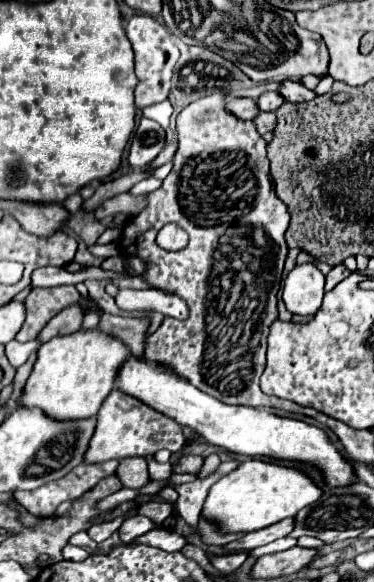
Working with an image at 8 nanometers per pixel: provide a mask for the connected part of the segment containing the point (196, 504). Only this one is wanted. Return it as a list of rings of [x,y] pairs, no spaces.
[[[231,460],[231,462],[221,462],[219,468],[209,474],[207,478],[197,478],[195,482],[191,484],[173,484],[173,488],[177,490],[179,494],[179,500],[175,502],[177,506],[177,512],[179,516],[189,524],[189,528],[197,528],[199,524],[199,514],[201,514],[201,508],[203,508],[203,502],[207,498],[207,492],[209,488],[213,486],[213,482],[221,480],[225,474],[229,474],[231,470],[235,470],[239,466],[239,460]]]

